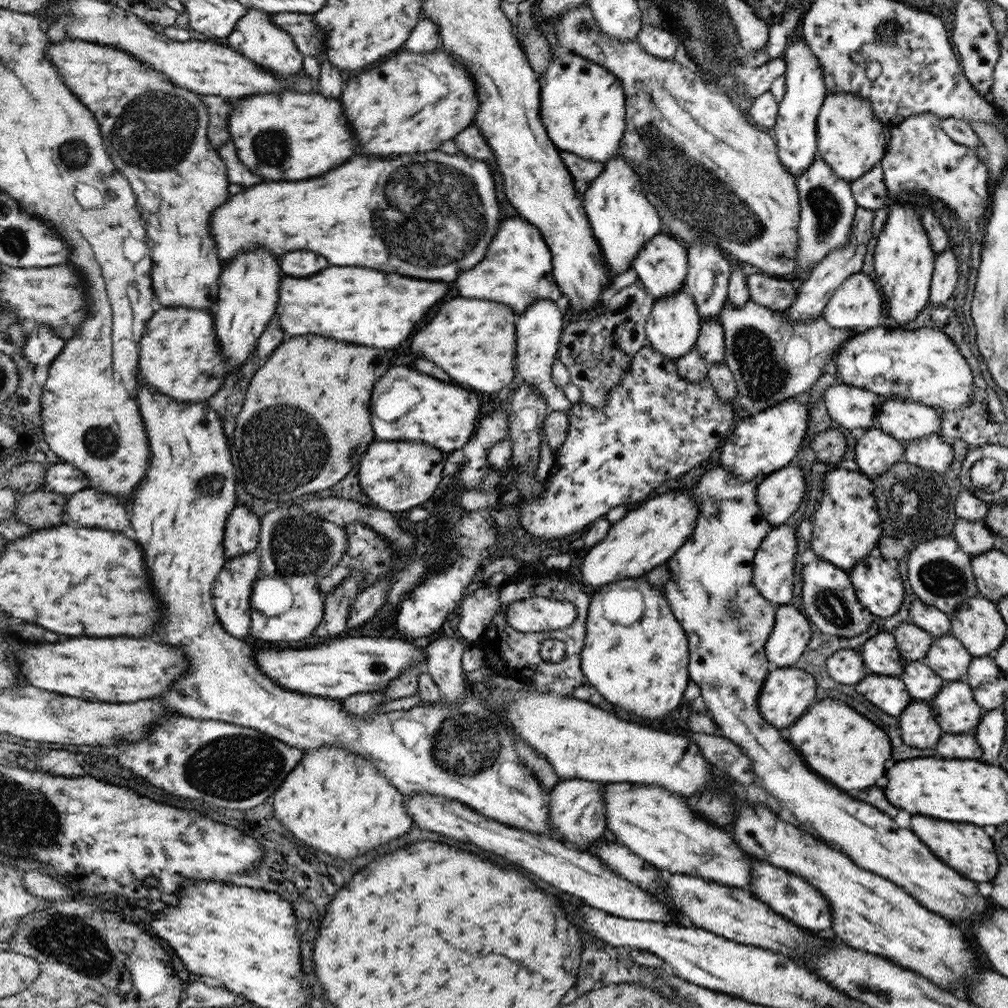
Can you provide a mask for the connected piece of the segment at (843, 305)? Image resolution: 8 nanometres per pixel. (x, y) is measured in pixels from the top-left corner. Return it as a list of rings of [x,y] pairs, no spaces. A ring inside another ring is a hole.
[[[857,272],[849,276],[835,291],[828,304],[824,307],[822,316],[834,328],[852,329],[854,332],[864,332],[878,327],[885,315],[885,300],[875,278],[869,274]]]

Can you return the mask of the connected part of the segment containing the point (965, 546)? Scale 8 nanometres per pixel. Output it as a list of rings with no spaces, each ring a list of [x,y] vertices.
[[[958,518],[952,536],[958,546],[971,557],[994,548],[994,533],[982,521]]]

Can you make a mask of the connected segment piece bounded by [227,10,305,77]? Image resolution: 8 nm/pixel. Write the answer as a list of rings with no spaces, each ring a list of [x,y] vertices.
[[[250,10],[245,14],[234,30],[227,36],[228,47],[236,49],[242,56],[250,57],[259,68],[268,69],[281,77],[294,76],[302,72],[302,62],[305,54],[298,52],[293,36],[280,25],[272,22],[270,16],[260,10]]]

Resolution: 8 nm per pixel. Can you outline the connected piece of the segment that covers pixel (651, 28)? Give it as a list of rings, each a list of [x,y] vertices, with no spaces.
[[[642,24],[636,40],[646,51],[661,59],[673,59],[680,43],[673,32],[655,24]]]

